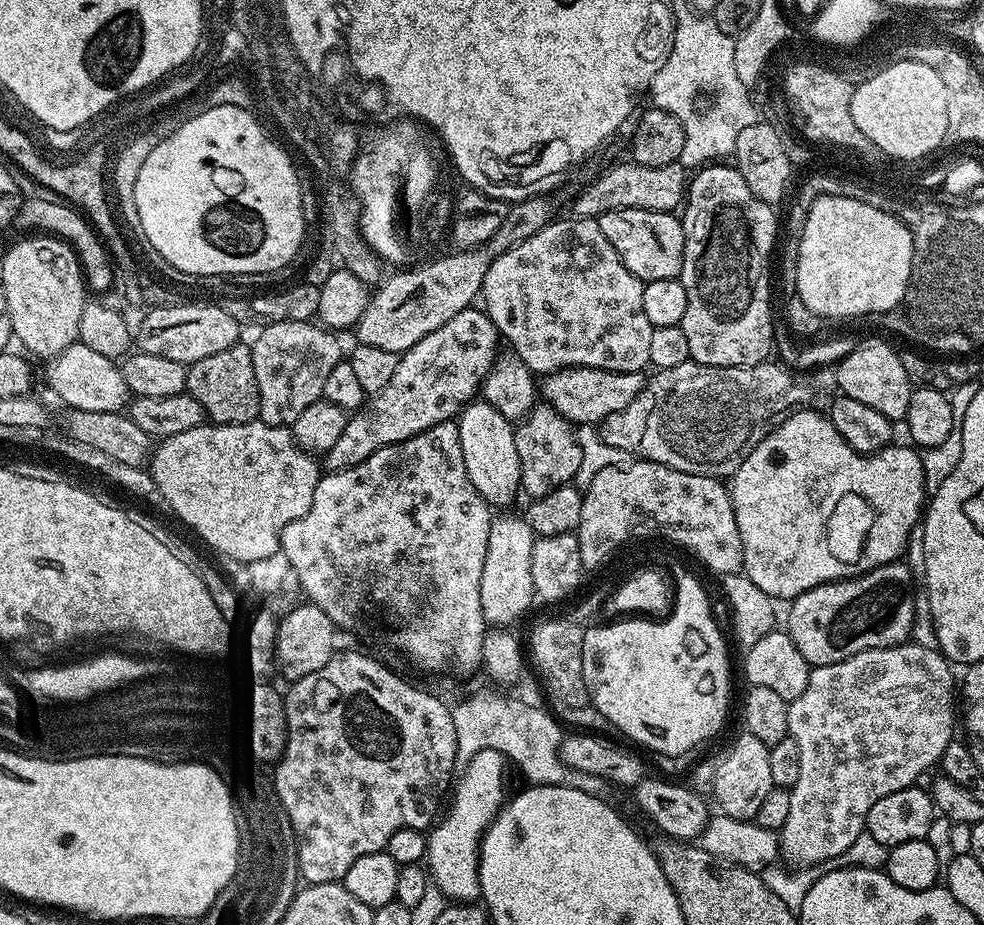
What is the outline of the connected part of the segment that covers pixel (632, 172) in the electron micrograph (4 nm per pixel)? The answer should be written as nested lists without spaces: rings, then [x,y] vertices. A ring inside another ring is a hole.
[[[625,162],[608,168],[597,180],[592,180],[572,200],[571,215],[576,218],[598,218],[610,210],[654,210],[655,212],[675,213],[683,205],[686,199],[686,169],[683,164],[677,162],[670,166],[642,166]]]

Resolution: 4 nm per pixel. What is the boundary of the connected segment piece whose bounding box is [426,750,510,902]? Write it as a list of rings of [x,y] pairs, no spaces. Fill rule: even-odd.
[[[482,750],[472,760],[467,761],[463,768],[451,793],[452,805],[449,806],[448,813],[447,808],[443,813],[444,821],[442,816],[426,836],[427,875],[431,883],[440,889],[441,894],[452,902],[472,902],[480,896],[480,841],[504,807],[509,795],[510,765],[498,750]]]

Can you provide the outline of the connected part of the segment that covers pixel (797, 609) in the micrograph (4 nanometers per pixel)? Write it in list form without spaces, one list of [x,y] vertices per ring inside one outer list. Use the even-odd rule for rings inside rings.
[[[904,562],[878,566],[874,570],[864,572],[860,576],[851,576],[849,580],[831,580],[828,584],[819,584],[810,590],[806,590],[795,600],[787,605],[788,608],[788,625],[786,631],[790,639],[793,640],[794,646],[798,648],[800,654],[805,658],[810,666],[826,666],[834,662],[842,662],[846,658],[854,658],[854,654],[862,654],[862,650],[878,650],[879,648],[889,648],[899,644],[909,643],[912,627],[916,624],[916,596],[912,593],[912,572],[904,565]]]

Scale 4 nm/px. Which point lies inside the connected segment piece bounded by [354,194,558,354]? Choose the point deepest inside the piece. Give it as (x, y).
(404, 308)

